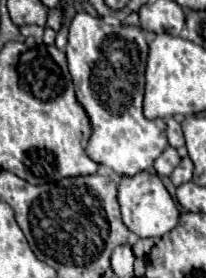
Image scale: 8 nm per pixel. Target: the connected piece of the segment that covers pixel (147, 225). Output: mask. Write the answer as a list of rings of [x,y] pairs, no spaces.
[[[140,172],[138,176],[132,176],[132,178],[122,178],[120,186],[118,186],[118,202],[120,202],[124,224],[138,238],[158,238],[158,236],[164,236],[180,220],[178,204],[168,194],[168,190],[160,182],[160,178],[156,174],[150,174],[150,172]]]

